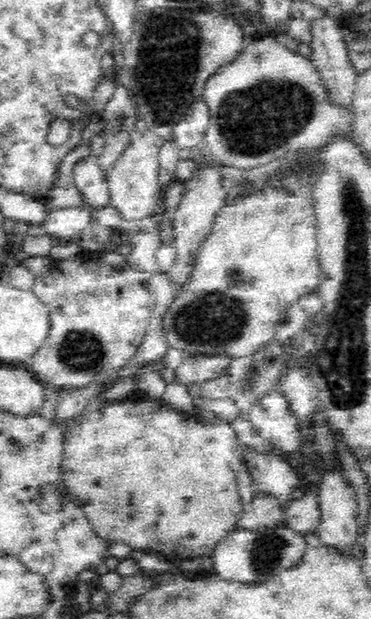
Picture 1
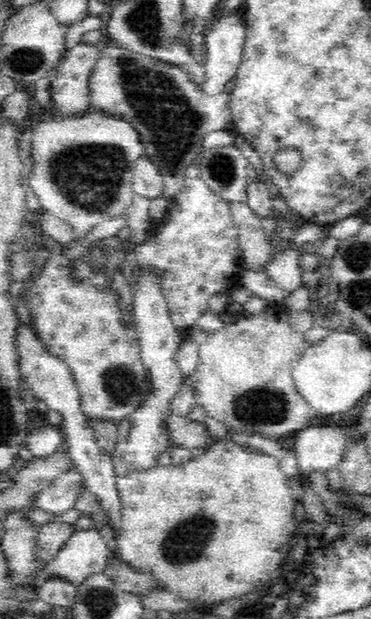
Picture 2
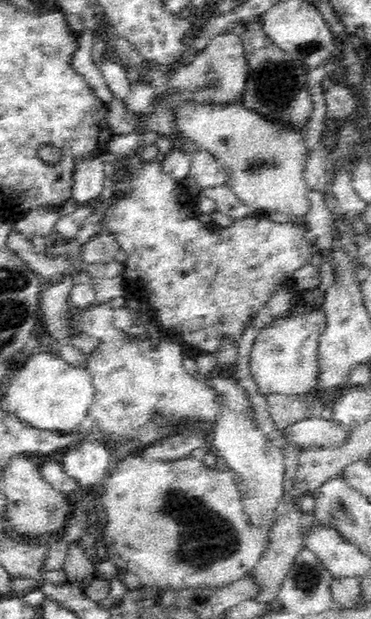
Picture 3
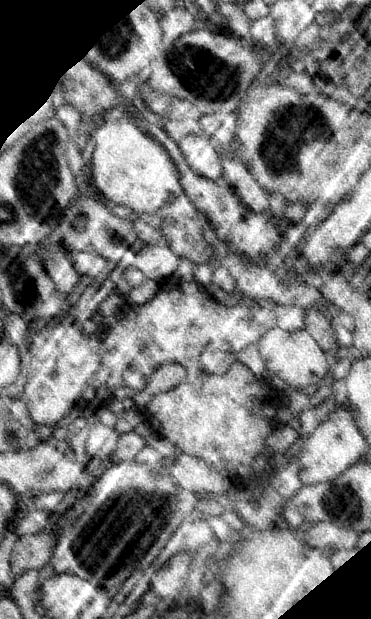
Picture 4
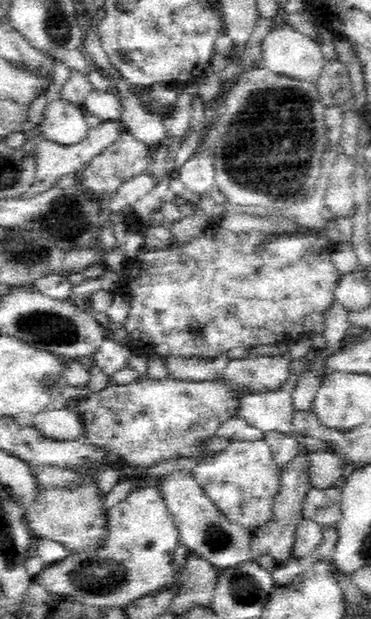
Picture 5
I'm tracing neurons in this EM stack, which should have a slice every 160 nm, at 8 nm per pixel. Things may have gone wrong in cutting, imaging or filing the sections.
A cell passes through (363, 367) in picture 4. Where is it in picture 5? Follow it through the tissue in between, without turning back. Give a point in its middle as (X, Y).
(345, 401)

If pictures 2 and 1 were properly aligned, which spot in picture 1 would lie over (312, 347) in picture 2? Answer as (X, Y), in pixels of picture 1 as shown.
(40, 304)

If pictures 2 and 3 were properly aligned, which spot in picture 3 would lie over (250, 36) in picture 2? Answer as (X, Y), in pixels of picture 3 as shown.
(81, 43)

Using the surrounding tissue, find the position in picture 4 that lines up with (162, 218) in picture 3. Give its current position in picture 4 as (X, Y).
(92, 375)

